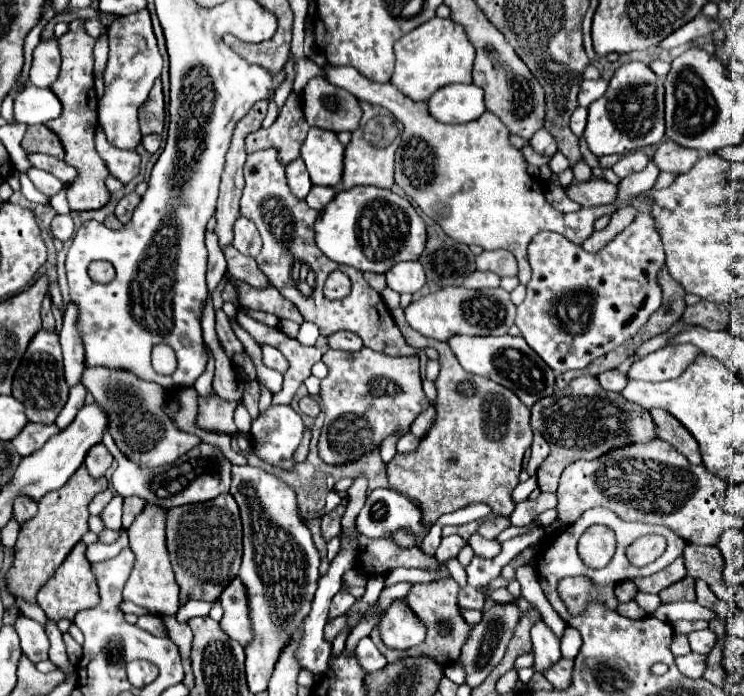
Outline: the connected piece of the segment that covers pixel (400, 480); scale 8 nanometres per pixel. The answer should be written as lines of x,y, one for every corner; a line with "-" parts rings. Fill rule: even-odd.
400,306
392,308
390,314
394,316
406,344
432,346
440,354
436,422
420,440
416,450
396,454
388,462
390,488
420,502
420,510
428,524
434,524
442,514
454,512
472,502
484,502
494,514
508,518
516,508
512,490
518,486
522,458
532,444
530,408
524,406
512,390
492,382
490,378
472,376
462,370
446,342
426,338
406,324
-
450,458
458,460
446,468
446,460

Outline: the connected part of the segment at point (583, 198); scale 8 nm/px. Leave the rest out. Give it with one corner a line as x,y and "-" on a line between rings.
592,178
590,182
584,184
572,184
566,188
566,194
578,202
584,208
590,206
602,206
602,204
614,204
618,196
618,186
604,180
604,178

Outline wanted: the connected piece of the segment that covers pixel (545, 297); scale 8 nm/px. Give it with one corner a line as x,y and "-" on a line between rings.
638,194
632,196
628,206
638,210
634,222
596,254
584,252
582,246
576,246
554,232
536,234
528,246
532,278
526,286
526,300
516,308
516,326
520,328
520,334
528,346
558,374
586,368
592,360
628,342
648,322
650,314
656,312
662,302
656,274
664,266
664,250
660,234
654,226
654,218
650,214
652,202
644,194

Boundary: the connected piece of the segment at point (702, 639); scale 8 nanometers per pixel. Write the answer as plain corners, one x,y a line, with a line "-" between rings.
700,630
700,632
692,632
688,634
690,640
690,648
698,654
708,654
716,642
716,634
712,630

